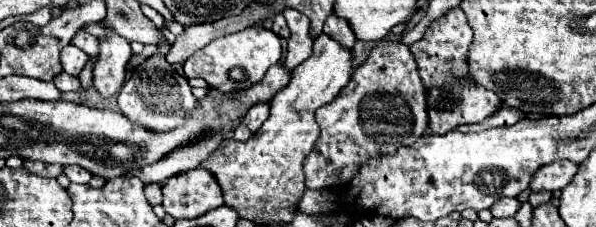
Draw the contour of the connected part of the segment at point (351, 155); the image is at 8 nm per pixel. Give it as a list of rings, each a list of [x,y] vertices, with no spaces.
[[[379,41],[377,47],[371,51],[369,59],[357,67],[351,75],[351,81],[341,89],[341,93],[325,107],[317,109],[315,121],[319,123],[321,135],[315,141],[313,151],[305,159],[305,177],[309,189],[323,189],[323,187],[339,187],[353,179],[359,165],[363,165],[369,157],[381,153],[395,153],[401,145],[413,145],[427,129],[427,93],[421,85],[417,63],[407,45],[399,41]]]

